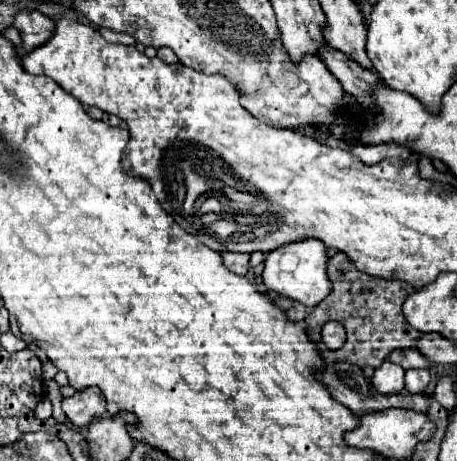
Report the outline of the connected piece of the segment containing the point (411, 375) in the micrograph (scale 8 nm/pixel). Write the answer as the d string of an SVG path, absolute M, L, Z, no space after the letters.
M424 368L406 372L406 390L412 390L414 394L416 392L424 392L428 382L430 382L430 372L424 370Z

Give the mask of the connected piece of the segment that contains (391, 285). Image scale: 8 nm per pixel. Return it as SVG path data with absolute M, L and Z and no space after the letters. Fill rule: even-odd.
M338 252L336 256L328 260L328 276L334 286L332 286L332 292L318 306L306 308L304 304L294 302L294 306L286 312L292 322L306 322L310 326L310 338L318 344L318 350L326 364L350 362L360 368L368 368L368 366L378 368L392 350L416 346L416 338L420 338L422 334L414 330L402 314L404 300L408 298L410 292L414 292L412 286L408 286L402 280L384 280L384 278L368 276L366 272L360 272L352 264L352 260L342 252ZM330 320L340 322L348 332L346 344L336 352L328 350L324 342L320 340L322 326Z

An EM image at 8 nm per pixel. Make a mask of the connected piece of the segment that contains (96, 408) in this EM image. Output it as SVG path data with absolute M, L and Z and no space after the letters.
M88 388L62 400L62 410L74 426L86 428L94 418L106 416L106 398L98 388Z

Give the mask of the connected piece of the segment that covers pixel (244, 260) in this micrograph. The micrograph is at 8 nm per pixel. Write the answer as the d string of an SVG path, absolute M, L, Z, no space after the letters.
M224 252L224 254L222 254L222 260L224 260L226 268L228 268L230 272L238 274L238 276L246 276L246 272L248 272L248 268L250 268L250 266L248 266L248 260L250 260L248 254Z

